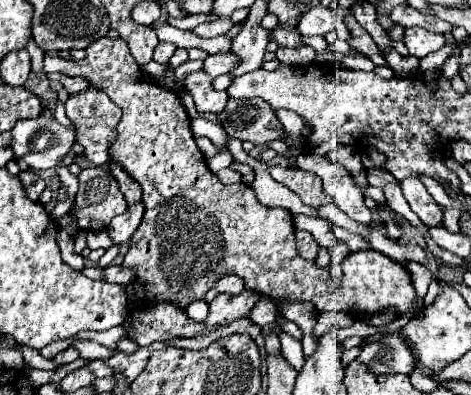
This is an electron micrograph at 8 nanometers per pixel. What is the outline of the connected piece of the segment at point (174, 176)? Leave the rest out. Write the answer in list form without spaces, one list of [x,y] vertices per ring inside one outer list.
[[[113,38],[95,40],[93,44],[89,44],[89,48],[85,48],[85,54],[87,54],[87,56],[85,56],[83,60],[65,60],[65,58],[59,58],[59,56],[45,58],[43,68],[49,70],[49,72],[59,72],[59,74],[63,74],[63,76],[79,76],[79,78],[85,78],[85,80],[89,82],[91,88],[103,90],[115,104],[119,104],[119,106],[123,108],[121,122],[119,122],[117,128],[115,128],[115,130],[117,130],[115,142],[109,144],[109,162],[119,164],[119,166],[121,166],[135,182],[139,182],[139,186],[143,188],[143,204],[145,204],[145,216],[143,216],[139,228],[135,230],[135,234],[131,236],[131,240],[129,240],[129,252],[125,254],[125,260],[123,260],[123,264],[121,264],[123,268],[133,268],[133,270],[137,272],[135,282],[143,284],[143,296],[141,296],[135,304],[129,304],[129,310],[131,310],[131,312],[133,312],[133,310],[151,308],[151,304],[161,304],[161,300],[173,300],[173,304],[177,304],[179,308],[187,308],[191,302],[203,300],[205,294],[213,288],[213,282],[217,282],[221,276],[225,276],[225,274],[235,274],[235,276],[241,276],[241,278],[245,280],[245,286],[247,286],[249,290],[255,290],[259,296],[265,296],[265,298],[269,298],[269,300],[273,300],[273,302],[311,302],[317,314],[331,312],[331,310],[345,310],[345,312],[353,314],[355,318],[359,318],[359,316],[365,318],[365,316],[369,316],[369,314],[375,314],[375,312],[383,312],[383,310],[393,308],[393,310],[397,310],[399,316],[405,316],[407,312],[413,312],[413,318],[421,318],[423,306],[417,306],[415,286],[413,286],[411,276],[409,276],[409,272],[405,270],[403,264],[393,262],[391,258],[383,256],[383,254],[377,252],[377,250],[359,250],[359,252],[351,252],[351,254],[343,260],[343,272],[345,272],[345,276],[343,276],[341,284],[337,286],[337,284],[333,282],[331,274],[329,274],[329,266],[327,266],[327,268],[319,268],[319,266],[315,264],[315,260],[305,260],[305,258],[301,258],[301,256],[297,254],[297,250],[295,250],[295,228],[293,228],[291,212],[289,212],[289,210],[285,210],[285,208],[265,208],[265,206],[261,206],[259,200],[257,200],[257,196],[255,196],[255,192],[251,190],[251,186],[247,186],[247,184],[243,184],[243,182],[231,184],[231,186],[221,184],[221,180],[207,168],[205,158],[203,158],[201,150],[199,150],[197,144],[195,144],[193,132],[191,132],[191,128],[189,128],[189,122],[191,122],[191,120],[189,120],[189,116],[187,116],[187,112],[185,112],[185,108],[183,108],[183,104],[181,104],[181,98],[179,98],[173,90],[169,90],[169,88],[165,88],[165,86],[157,86],[159,82],[155,82],[155,80],[151,80],[147,74],[143,74],[141,68],[135,64],[135,60],[133,60],[133,56],[131,56],[127,44],[125,44],[121,38],[115,38],[115,40],[113,40]]]

